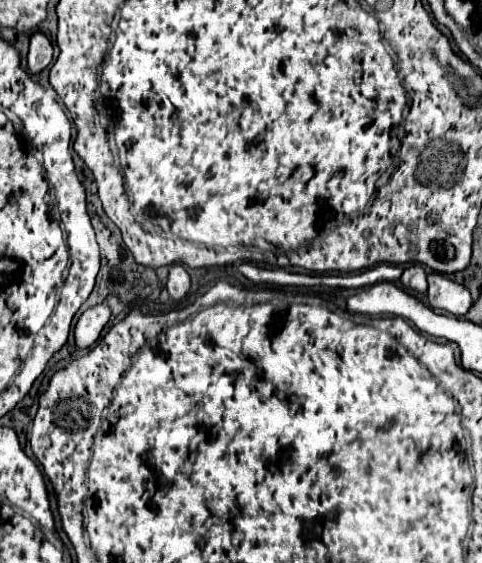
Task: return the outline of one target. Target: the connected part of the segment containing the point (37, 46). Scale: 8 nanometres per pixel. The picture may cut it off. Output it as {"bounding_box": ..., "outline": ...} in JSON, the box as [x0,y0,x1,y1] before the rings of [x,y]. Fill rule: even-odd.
{"bounding_box":[28,33,54,73],"outline":[[[34,33],[30,39],[30,51],[28,51],[28,71],[30,73],[40,73],[44,67],[52,63],[54,47],[50,39],[44,33]]]}

